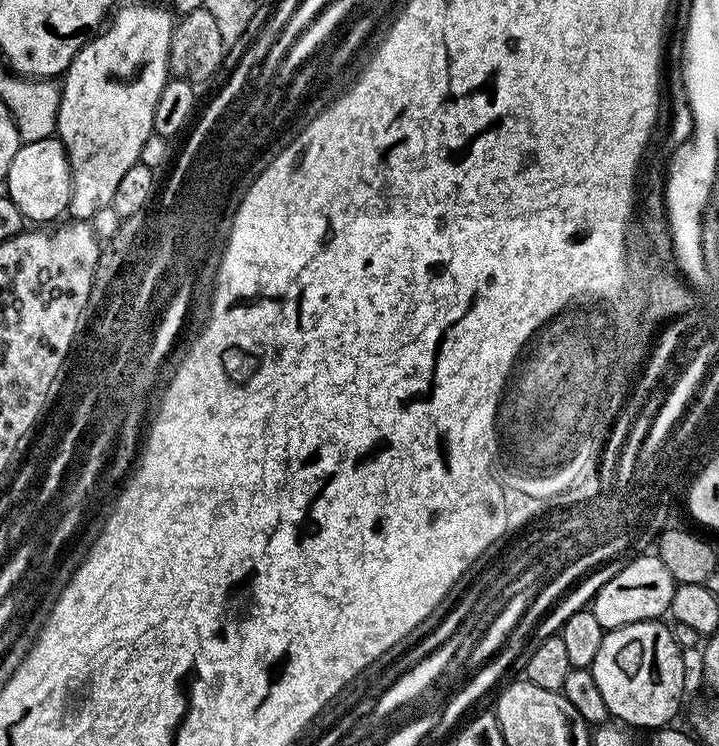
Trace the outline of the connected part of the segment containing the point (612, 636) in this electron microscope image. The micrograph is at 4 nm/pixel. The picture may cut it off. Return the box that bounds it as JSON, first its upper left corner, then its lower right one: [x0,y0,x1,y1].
[591,620,684,730]

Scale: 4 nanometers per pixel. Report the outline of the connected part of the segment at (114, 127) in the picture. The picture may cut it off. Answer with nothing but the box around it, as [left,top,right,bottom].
[55,4,174,222]

